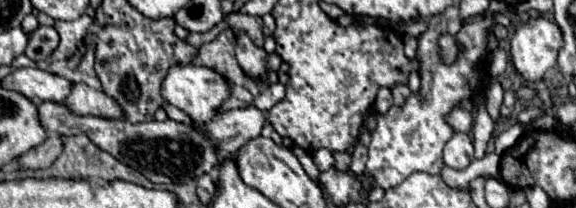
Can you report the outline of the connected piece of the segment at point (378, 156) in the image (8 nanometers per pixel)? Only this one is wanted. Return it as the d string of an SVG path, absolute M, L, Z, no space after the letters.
M440 16L428 20L428 30L418 38L418 58L420 58L420 80L422 88L418 94L410 94L404 108L392 106L384 116L378 116L376 132L372 134L372 142L368 148L366 174L374 176L376 186L388 190L398 186L404 178L414 172L440 174L442 148L452 138L454 130L446 124L444 116L456 108L456 104L464 98L474 96L474 80L476 80L476 64L486 54L486 38L484 32L490 22L484 16L474 16L462 22L462 30L456 34L458 42L464 46L462 54L458 54L458 62L454 66L446 66L438 58L438 34L446 32L446 22Z

